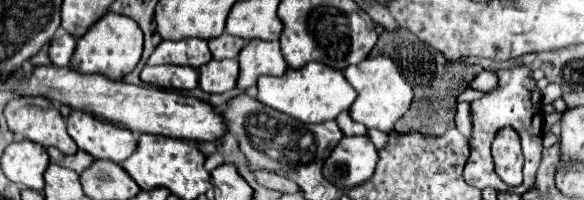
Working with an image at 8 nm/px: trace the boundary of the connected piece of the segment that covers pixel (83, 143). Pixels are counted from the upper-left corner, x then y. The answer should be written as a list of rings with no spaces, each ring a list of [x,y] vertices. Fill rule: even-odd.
[[[73,110],[67,118],[67,132],[79,146],[95,160],[125,162],[137,148],[135,136],[127,128],[119,128],[111,122],[101,122],[91,114]]]

